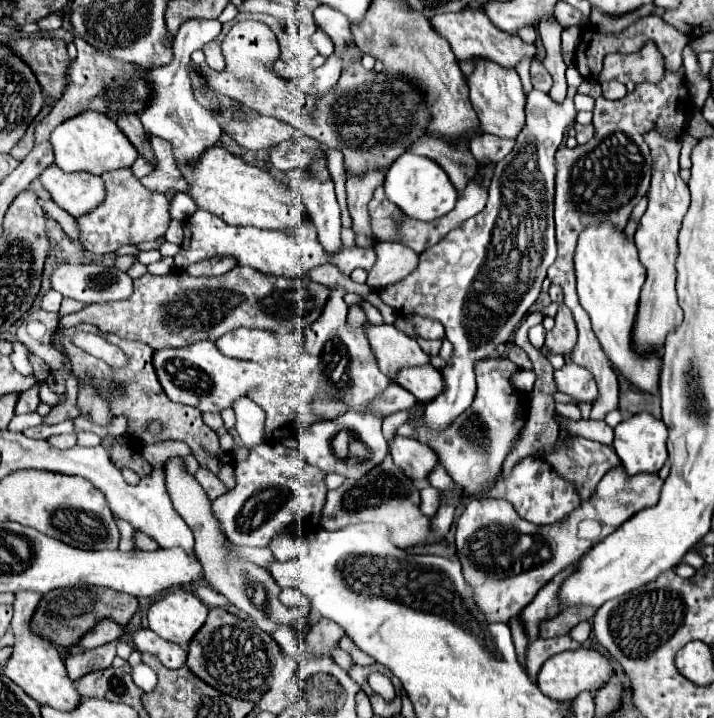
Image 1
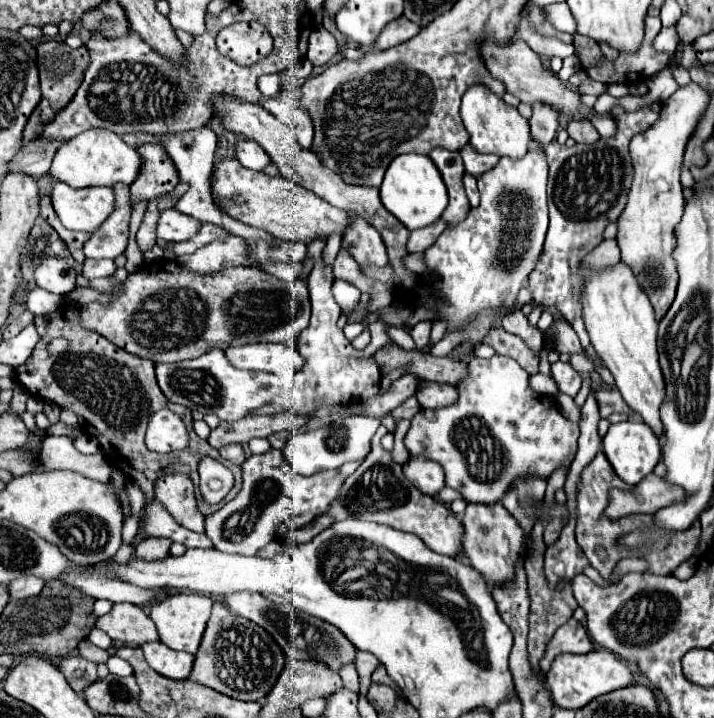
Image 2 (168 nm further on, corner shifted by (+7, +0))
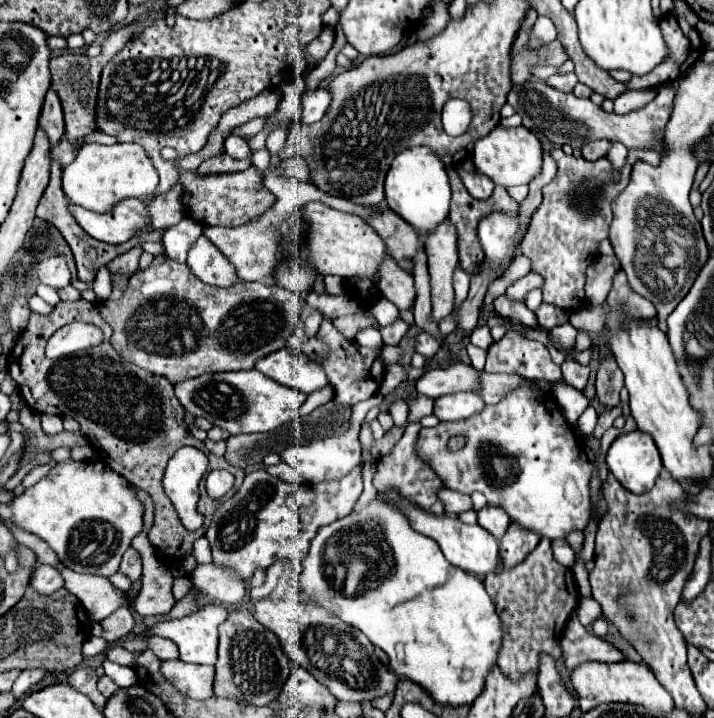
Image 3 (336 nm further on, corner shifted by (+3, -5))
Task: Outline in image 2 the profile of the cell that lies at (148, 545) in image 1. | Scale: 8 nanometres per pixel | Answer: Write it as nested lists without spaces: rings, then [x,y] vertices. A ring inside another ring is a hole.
[[[151,536],[151,538],[141,540],[135,546],[135,554],[141,560],[157,560],[157,558],[163,560],[163,558],[169,556],[171,544],[173,544],[173,540],[169,540],[169,538],[155,538],[155,536]]]

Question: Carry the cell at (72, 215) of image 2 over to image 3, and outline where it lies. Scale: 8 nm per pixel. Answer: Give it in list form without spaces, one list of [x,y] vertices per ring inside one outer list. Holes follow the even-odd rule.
[[[123,199],[113,211],[105,213],[93,213],[71,203],[69,213],[85,233],[103,243],[125,243],[147,221],[147,209],[141,199]]]

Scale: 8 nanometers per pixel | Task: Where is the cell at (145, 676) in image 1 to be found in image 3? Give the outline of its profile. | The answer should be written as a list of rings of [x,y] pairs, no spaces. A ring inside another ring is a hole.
[[[105,661],[103,669],[119,687],[131,687],[137,683],[137,675],[131,667],[121,667],[121,665],[115,665],[111,661]]]

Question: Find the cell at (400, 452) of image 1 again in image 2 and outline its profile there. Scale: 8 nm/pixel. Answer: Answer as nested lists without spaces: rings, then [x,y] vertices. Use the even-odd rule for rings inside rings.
[[[411,458],[411,462],[403,466],[403,472],[405,478],[409,478],[409,482],[413,482],[413,486],[417,486],[417,490],[421,490],[423,494],[437,496],[445,488],[445,476],[441,466],[427,458]]]

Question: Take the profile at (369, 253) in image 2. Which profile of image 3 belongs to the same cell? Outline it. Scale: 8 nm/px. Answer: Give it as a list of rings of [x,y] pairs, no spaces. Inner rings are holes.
[[[385,257],[377,269],[377,287],[385,299],[395,303],[399,309],[411,309],[415,301],[413,275],[397,267],[393,257]]]

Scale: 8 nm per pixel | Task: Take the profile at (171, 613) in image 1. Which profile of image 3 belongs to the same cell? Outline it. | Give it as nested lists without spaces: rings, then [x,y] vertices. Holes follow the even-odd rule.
[[[207,603],[201,605],[201,609],[193,611],[191,615],[185,615],[181,619],[161,621],[151,627],[151,631],[159,637],[171,639],[179,647],[179,659],[185,663],[203,663],[209,667],[215,667],[217,659],[217,627],[227,619],[227,609],[219,603]]]

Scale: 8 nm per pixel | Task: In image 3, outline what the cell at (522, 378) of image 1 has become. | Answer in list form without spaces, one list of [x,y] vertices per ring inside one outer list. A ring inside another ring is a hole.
[[[563,381],[553,383],[553,395],[555,395],[555,399],[557,399],[563,415],[567,417],[567,421],[569,421],[571,425],[577,423],[581,411],[585,411],[585,407],[589,405],[589,401],[587,401],[587,397],[585,397],[583,393],[575,391],[573,387],[569,387],[569,385],[563,383]]]

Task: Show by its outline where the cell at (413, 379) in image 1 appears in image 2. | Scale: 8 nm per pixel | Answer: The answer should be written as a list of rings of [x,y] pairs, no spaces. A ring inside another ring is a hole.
[[[423,382],[419,392],[417,392],[417,400],[423,408],[445,408],[455,404],[459,398],[459,390],[455,386],[449,384],[437,384],[437,382]]]

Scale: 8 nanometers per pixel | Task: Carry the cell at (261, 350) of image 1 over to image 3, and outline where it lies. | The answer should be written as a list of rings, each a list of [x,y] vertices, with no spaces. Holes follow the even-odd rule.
[[[283,347],[259,359],[255,363],[255,369],[263,375],[269,375],[273,381],[287,385],[295,391],[301,391],[305,395],[327,385],[327,377],[321,371],[321,367],[303,351],[293,347]]]

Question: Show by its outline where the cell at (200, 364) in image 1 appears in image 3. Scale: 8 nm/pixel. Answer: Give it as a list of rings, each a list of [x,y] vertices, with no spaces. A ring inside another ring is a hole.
[[[257,369],[203,373],[199,377],[173,383],[173,389],[175,389],[175,397],[179,399],[179,403],[187,413],[205,417],[207,421],[211,421],[213,425],[221,427],[231,435],[273,431],[279,425],[295,419],[297,409],[307,399],[307,395],[293,391],[281,383],[275,383],[273,379],[265,377]]]

